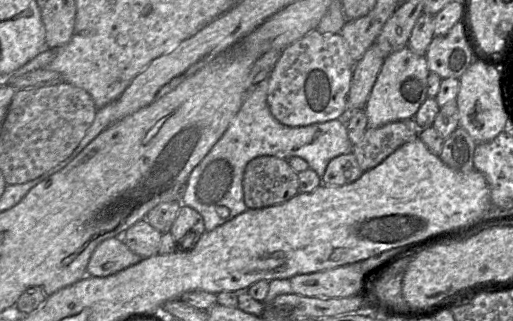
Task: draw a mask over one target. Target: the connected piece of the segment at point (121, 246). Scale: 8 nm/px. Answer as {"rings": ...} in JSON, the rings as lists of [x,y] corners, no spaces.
{"rings":[[[122,237],[108,238],[101,242],[92,253],[86,275],[107,277],[135,265],[141,260],[142,257],[132,252],[123,242]]]}

